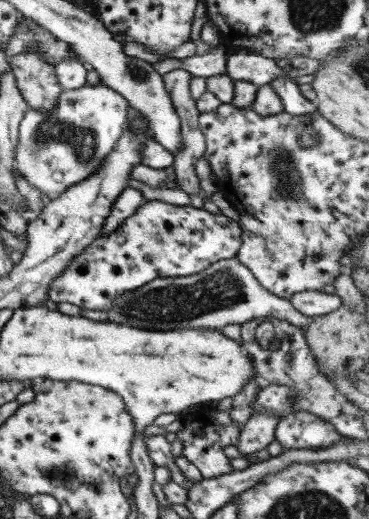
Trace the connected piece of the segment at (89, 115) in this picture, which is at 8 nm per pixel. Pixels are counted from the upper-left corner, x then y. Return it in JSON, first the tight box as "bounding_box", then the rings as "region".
{"bounding_box":[16,83,128,203],"region":[[[103,83],[61,91],[53,112],[29,108],[18,129],[16,171],[41,191],[45,203],[51,202],[71,185],[99,172],[124,131],[128,111],[125,97]]]}

